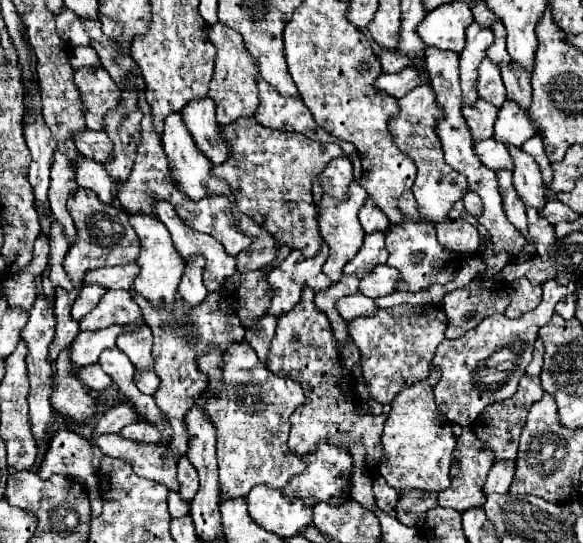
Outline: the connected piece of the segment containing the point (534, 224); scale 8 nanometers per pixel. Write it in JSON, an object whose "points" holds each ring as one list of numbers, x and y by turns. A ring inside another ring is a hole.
{"points":[[527,209,527,219,529,219,529,233,537,241,537,255,541,259,549,259,549,249,553,249,557,241,555,227,549,225,549,221,543,221,537,209]]}

